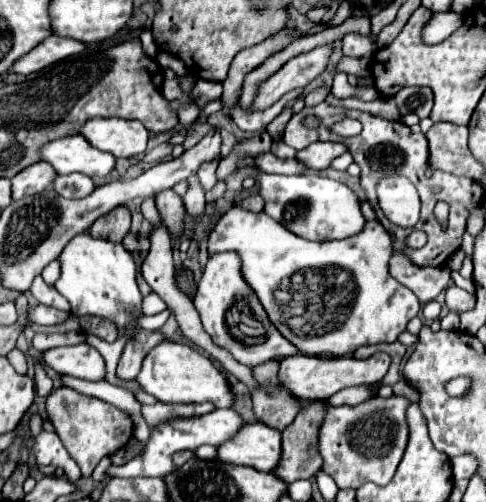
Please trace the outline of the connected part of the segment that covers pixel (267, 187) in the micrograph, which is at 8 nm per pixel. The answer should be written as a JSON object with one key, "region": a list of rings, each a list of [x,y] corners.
{"region":[[[245,168],[240,171],[244,176],[258,178],[260,182],[260,196],[264,198],[266,206],[264,212],[280,222],[284,228],[294,232],[296,236],[308,240],[336,240],[336,238],[350,238],[364,230],[366,218],[360,210],[360,198],[350,190],[346,184],[324,178],[324,176],[276,176],[266,174],[262,170]]]}

